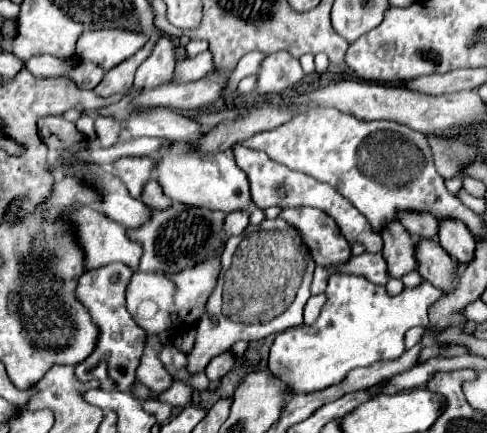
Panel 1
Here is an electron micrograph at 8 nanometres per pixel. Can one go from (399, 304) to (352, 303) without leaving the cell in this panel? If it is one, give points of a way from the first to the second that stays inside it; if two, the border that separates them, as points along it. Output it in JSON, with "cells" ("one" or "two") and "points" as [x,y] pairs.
{"cells":"one","points":[[377,321]]}

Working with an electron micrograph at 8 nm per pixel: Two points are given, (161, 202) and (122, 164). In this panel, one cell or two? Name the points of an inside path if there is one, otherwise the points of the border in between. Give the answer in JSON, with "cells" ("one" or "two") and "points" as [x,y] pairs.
{"cells":"two","points":[[140,198],[142,196],[142,191],[145,189],[146,183],[154,177]]}

